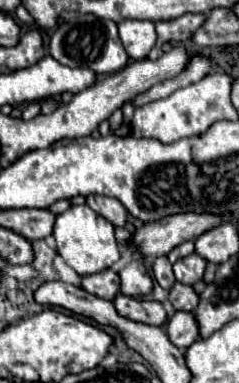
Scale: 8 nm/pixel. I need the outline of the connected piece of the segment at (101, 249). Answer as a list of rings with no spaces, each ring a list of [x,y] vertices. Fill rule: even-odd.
[[[73,205],[65,213],[57,215],[53,237],[57,241],[57,253],[65,259],[69,267],[73,267],[81,277],[93,275],[99,271],[109,269],[113,263],[119,261],[119,245],[115,241],[115,229],[113,225],[97,215],[89,205]]]

